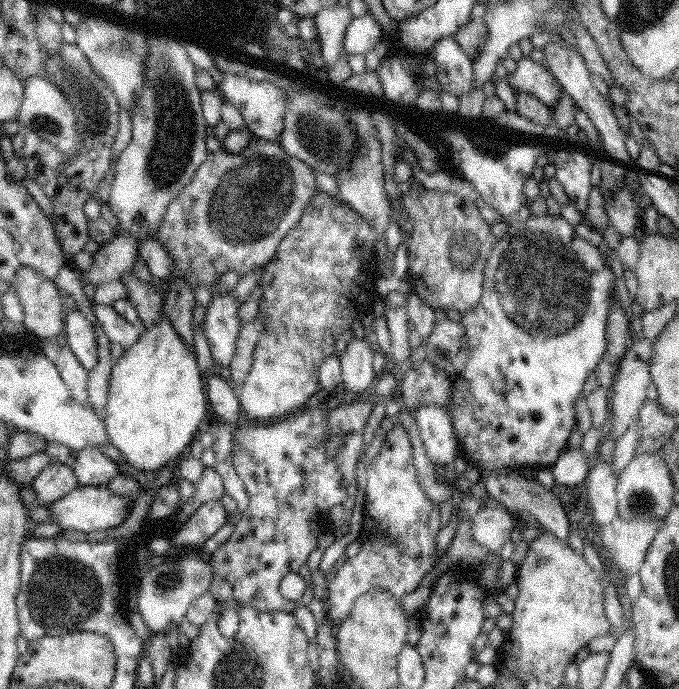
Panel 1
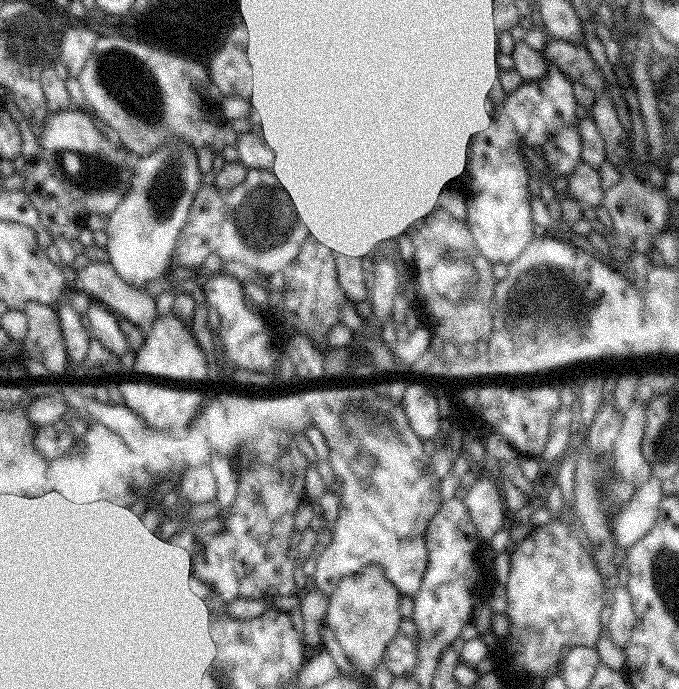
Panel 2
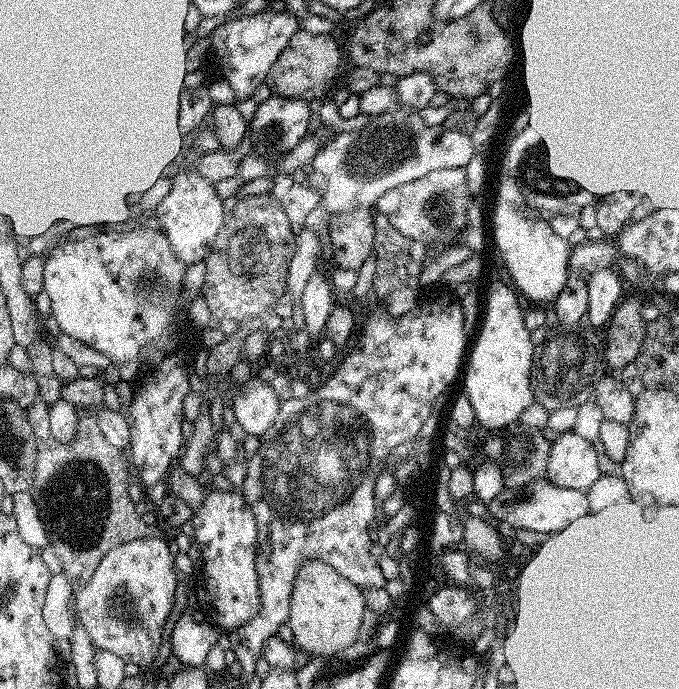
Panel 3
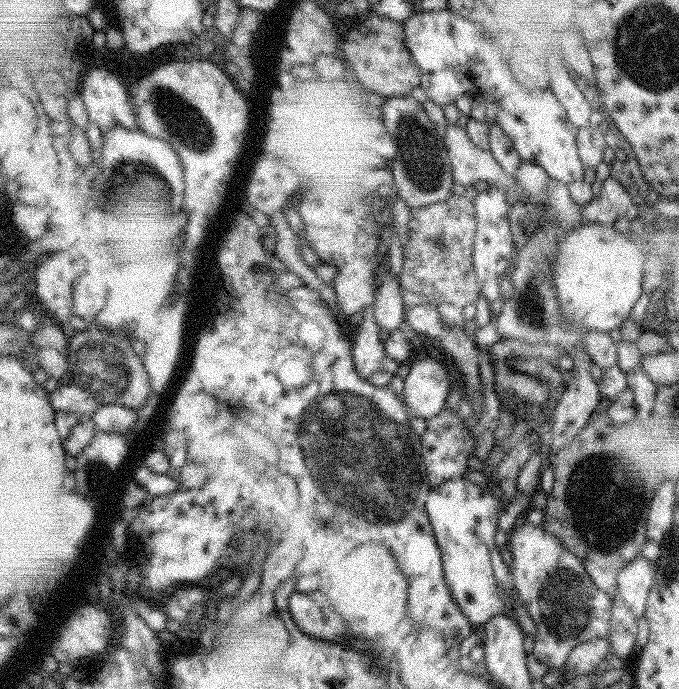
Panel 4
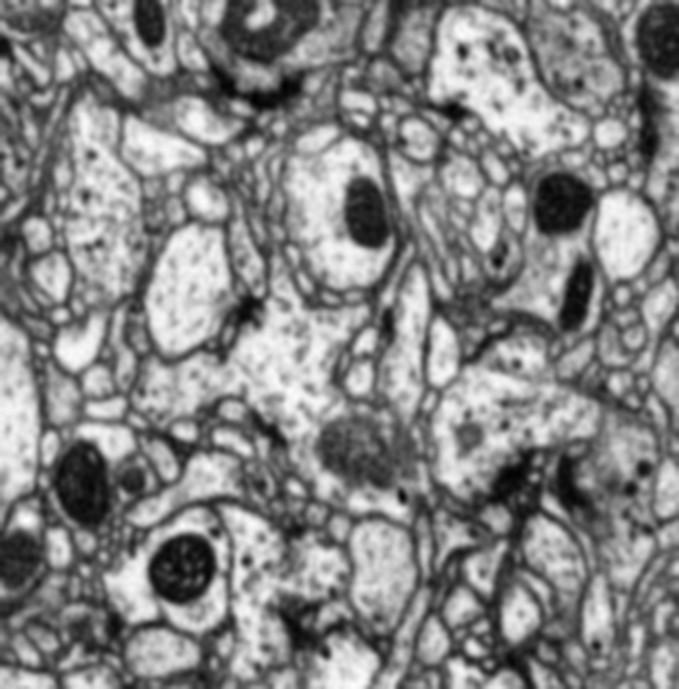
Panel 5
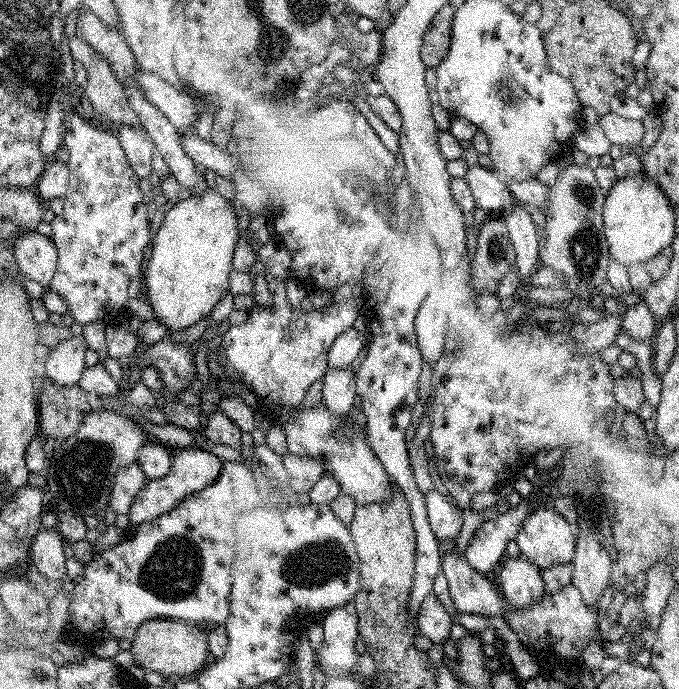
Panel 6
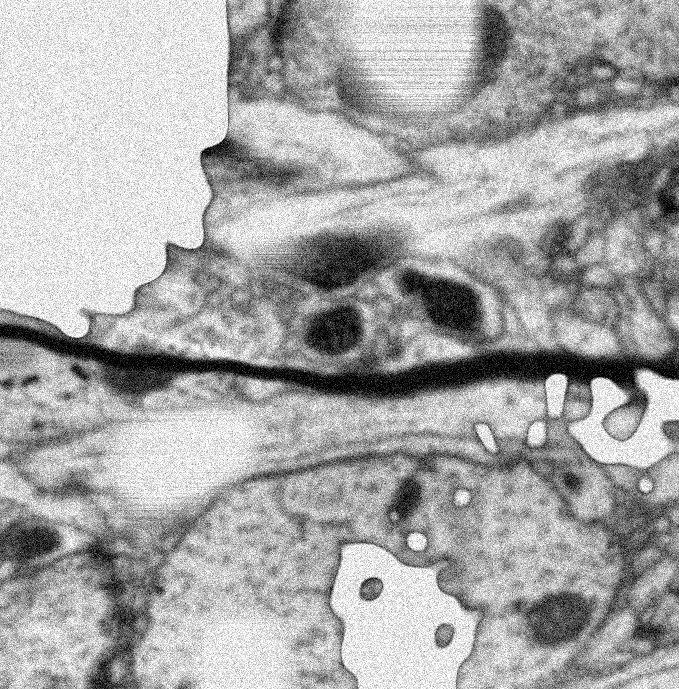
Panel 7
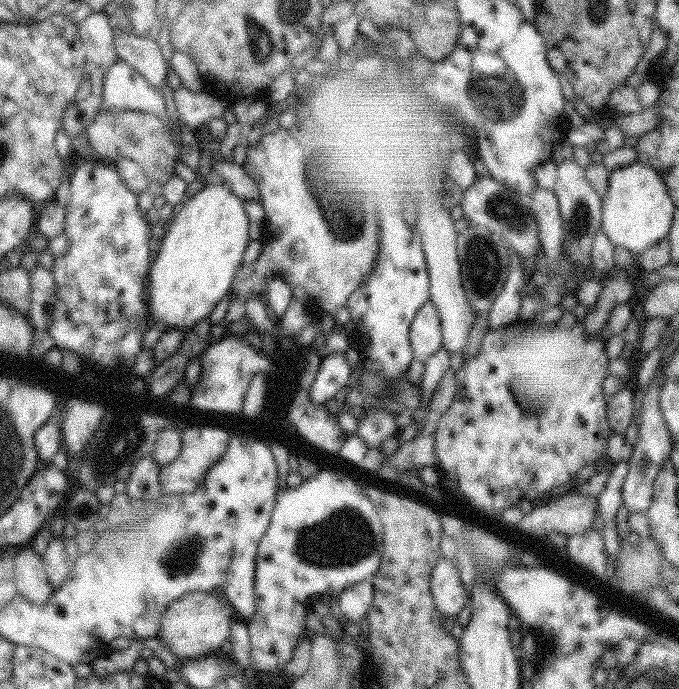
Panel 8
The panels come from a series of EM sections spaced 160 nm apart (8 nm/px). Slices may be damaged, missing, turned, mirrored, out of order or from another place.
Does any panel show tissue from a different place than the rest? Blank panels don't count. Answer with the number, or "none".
7

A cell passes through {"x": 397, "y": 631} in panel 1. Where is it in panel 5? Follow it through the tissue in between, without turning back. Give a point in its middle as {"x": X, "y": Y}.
{"x": 384, "y": 572}

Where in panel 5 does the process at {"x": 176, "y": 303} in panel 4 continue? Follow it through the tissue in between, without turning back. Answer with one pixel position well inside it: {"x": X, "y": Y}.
{"x": 189, "y": 294}

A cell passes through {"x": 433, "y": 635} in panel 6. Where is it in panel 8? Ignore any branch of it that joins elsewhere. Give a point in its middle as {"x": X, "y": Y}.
{"x": 448, "y": 599}

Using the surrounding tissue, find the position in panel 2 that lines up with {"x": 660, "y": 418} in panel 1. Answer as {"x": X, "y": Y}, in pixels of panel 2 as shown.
{"x": 648, "y": 401}

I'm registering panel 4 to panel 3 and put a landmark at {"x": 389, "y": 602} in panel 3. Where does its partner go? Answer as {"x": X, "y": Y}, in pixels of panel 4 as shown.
{"x": 293, "y": 585}

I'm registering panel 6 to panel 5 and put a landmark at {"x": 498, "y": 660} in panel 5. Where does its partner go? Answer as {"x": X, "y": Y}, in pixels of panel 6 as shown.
{"x": 492, "y": 655}

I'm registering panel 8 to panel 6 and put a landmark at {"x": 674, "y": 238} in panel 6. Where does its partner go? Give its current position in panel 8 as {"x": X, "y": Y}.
{"x": 666, "y": 239}

